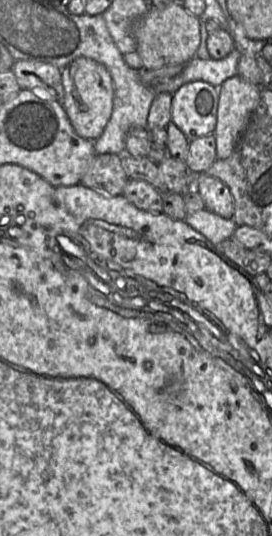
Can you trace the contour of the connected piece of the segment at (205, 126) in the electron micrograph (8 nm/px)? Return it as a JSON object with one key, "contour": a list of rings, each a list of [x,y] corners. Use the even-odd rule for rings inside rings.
{"contour":[[[193,81],[172,94],[172,122],[191,142],[213,135],[217,123],[219,87],[204,81]]]}

